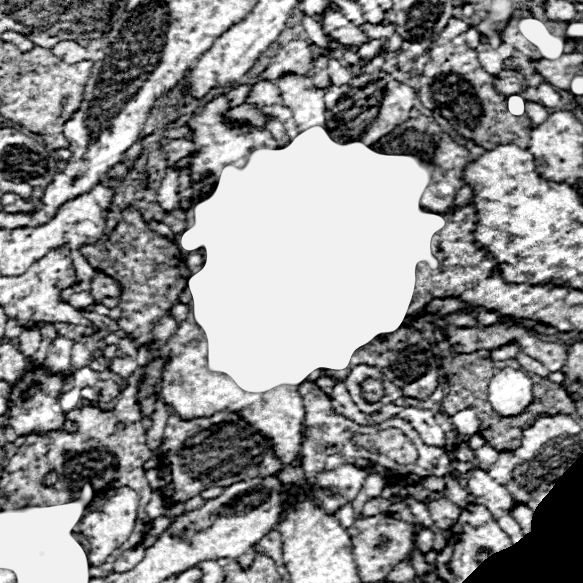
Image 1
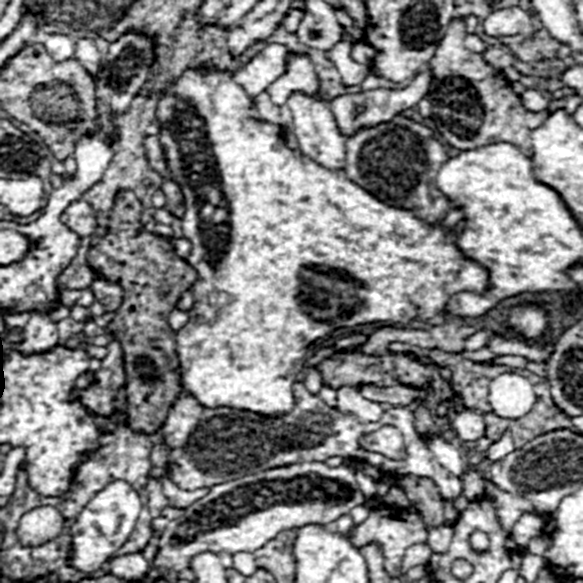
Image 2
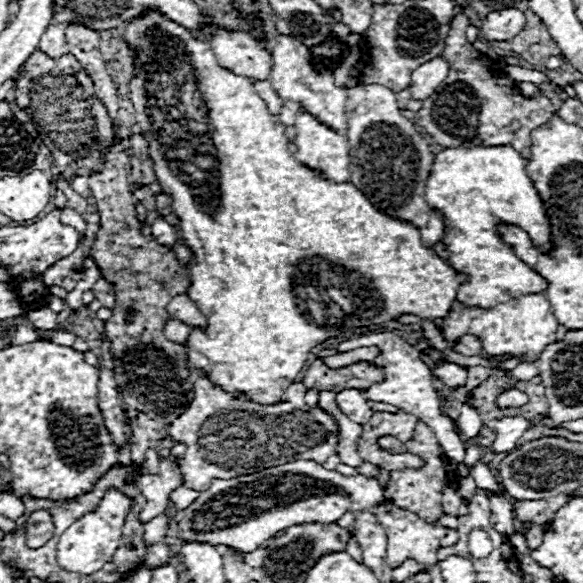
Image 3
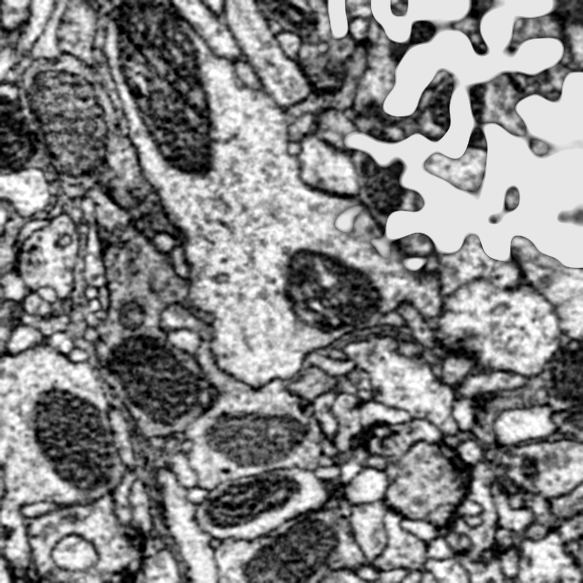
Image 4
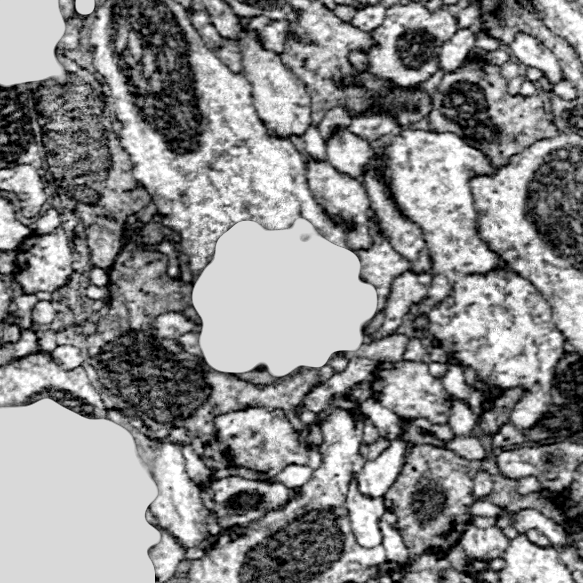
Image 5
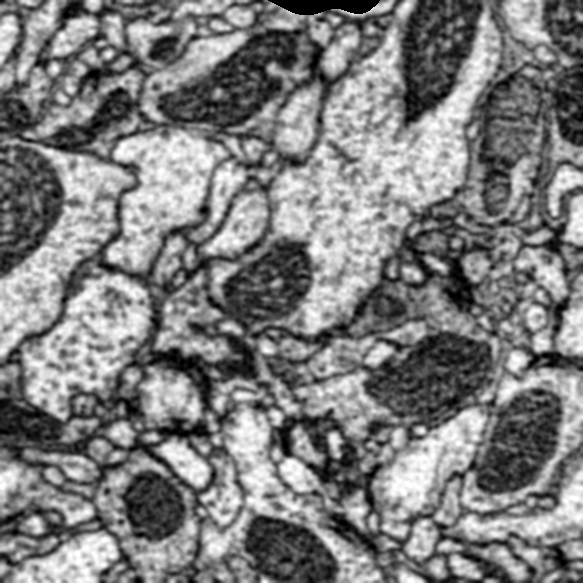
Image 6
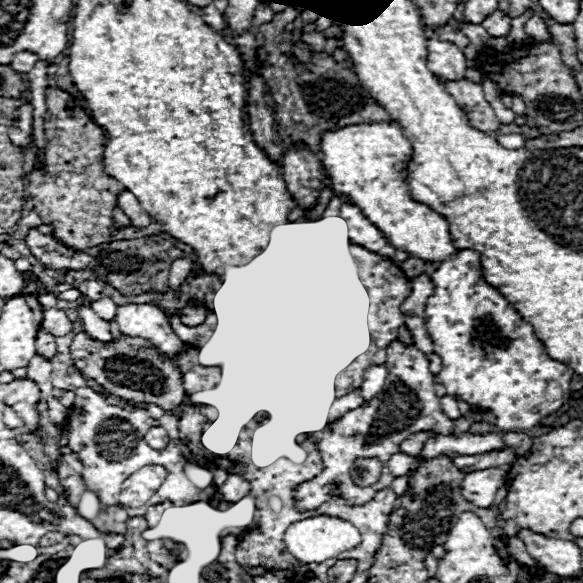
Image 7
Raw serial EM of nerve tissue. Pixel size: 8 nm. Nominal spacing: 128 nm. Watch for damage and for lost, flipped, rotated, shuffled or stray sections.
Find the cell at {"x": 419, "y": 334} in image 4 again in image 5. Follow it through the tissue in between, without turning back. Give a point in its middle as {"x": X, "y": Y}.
{"x": 411, "y": 288}

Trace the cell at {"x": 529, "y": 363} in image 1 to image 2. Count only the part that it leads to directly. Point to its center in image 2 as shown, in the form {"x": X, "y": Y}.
{"x": 519, "y": 362}

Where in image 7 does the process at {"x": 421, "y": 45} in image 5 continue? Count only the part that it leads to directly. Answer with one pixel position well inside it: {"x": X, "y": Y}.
{"x": 446, "y": 60}

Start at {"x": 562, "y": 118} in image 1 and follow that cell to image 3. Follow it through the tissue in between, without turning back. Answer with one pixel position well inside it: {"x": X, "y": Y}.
{"x": 571, "y": 173}

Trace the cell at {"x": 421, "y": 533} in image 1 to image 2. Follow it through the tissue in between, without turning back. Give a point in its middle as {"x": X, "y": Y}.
{"x": 419, "y": 555}

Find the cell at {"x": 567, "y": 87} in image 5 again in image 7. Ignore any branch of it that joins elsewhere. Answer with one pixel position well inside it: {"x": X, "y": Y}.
{"x": 537, "y": 31}

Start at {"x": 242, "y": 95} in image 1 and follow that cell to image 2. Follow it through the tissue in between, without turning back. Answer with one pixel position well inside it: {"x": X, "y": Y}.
{"x": 269, "y": 64}

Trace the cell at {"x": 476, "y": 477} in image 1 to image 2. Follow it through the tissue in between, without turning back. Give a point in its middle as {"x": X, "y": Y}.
{"x": 509, "y": 508}

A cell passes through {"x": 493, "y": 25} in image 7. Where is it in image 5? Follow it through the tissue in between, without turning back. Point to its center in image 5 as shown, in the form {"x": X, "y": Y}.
{"x": 526, "y": 50}

